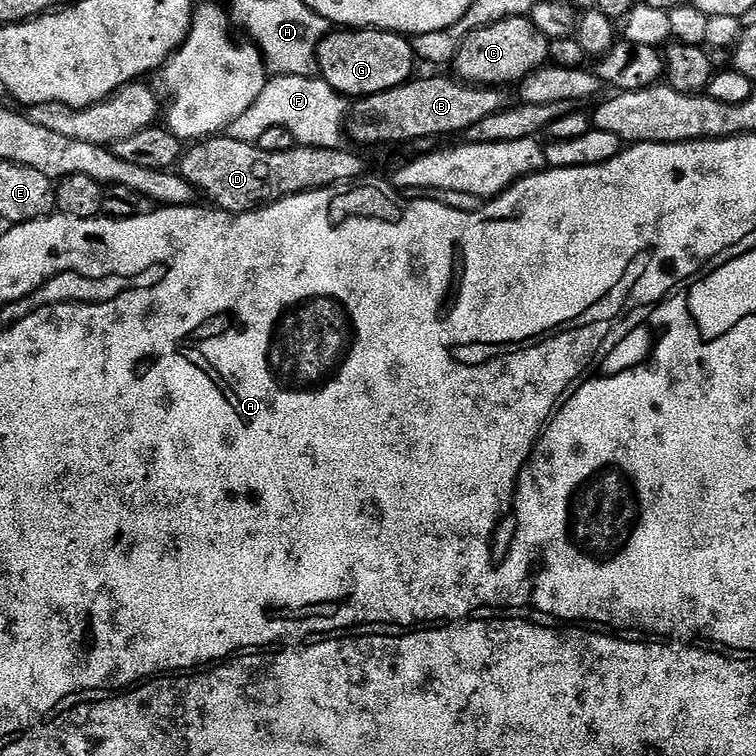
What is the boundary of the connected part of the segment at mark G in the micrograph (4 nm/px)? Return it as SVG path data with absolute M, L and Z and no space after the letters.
M344 28L329 31L324 41L318 46L316 67L319 79L326 81L339 95L345 98L359 98L382 94L386 90L394 90L413 79L412 72L418 67L412 42L407 35L399 32L385 32L382 28Z

